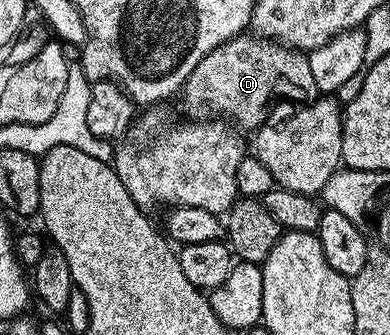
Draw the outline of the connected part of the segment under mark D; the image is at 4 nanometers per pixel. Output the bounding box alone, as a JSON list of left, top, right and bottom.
[181,32,320,128]

